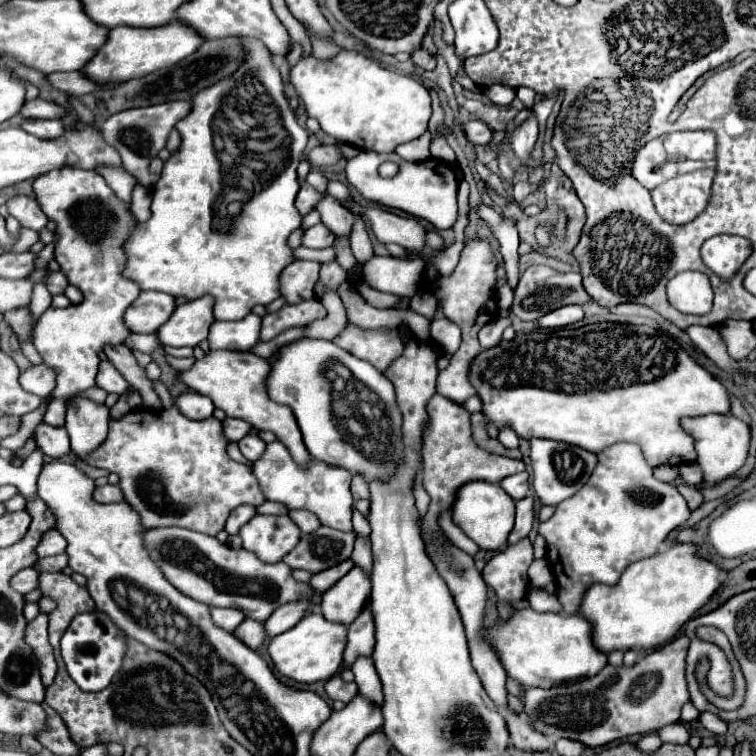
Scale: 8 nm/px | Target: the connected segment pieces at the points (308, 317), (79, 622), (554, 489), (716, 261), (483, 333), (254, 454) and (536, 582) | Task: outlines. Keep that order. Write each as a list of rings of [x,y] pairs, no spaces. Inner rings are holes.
[[[302,301],[298,305],[284,305],[276,313],[268,313],[262,317],[260,341],[272,341],[276,335],[292,329],[304,327],[306,323],[320,319],[326,315],[326,309],[320,301]]]
[[[94,611],[74,617],[74,621],[68,625],[66,633],[60,639],[60,647],[66,669],[82,691],[102,691],[110,685],[114,673],[122,665],[122,653],[126,651],[124,639],[124,631],[120,631],[104,613]]]
[[[534,439],[530,441],[532,445],[532,451],[530,451],[530,459],[532,459],[532,469],[534,469],[534,491],[536,495],[540,497],[540,501],[544,505],[558,505],[560,501],[572,497],[592,475],[598,459],[594,453],[586,451],[586,449],[580,449],[580,447],[574,447],[574,445],[566,445],[566,443],[560,443],[560,441],[548,441],[548,439]],[[556,457],[560,457],[560,475],[554,467],[554,461]]]
[[[716,235],[702,245],[702,261],[712,269],[722,281],[726,281],[728,271],[738,271],[750,255],[750,243],[734,235]]]
[[[494,319],[494,321],[486,323],[486,325],[480,329],[480,333],[478,333],[480,345],[482,345],[484,349],[490,349],[490,347],[498,345],[500,339],[502,339],[502,331],[506,329],[506,325],[508,325],[506,319]]]
[[[246,435],[242,441],[238,441],[238,447],[248,461],[256,461],[262,455],[262,449],[266,447],[266,443],[258,439],[258,435]]]
[[[534,559],[528,569],[528,577],[530,577],[530,585],[534,585],[534,587],[544,587],[554,579],[548,569],[546,559]]]

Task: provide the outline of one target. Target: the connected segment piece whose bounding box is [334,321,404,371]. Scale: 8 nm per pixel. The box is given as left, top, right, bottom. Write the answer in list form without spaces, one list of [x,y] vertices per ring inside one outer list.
[[[348,321],[346,329],[334,339],[348,353],[384,371],[404,349],[398,329],[360,329]]]

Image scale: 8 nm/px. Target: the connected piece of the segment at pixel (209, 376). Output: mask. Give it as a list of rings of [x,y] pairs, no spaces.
[[[210,351],[210,353],[206,353],[204,359],[196,361],[192,369],[180,373],[178,377],[186,385],[190,385],[194,391],[210,397],[214,407],[222,409],[228,417],[242,419],[242,421],[250,423],[252,429],[256,429],[256,431],[272,429],[276,439],[286,445],[292,459],[302,469],[306,469],[306,465],[308,465],[308,461],[312,461],[312,457],[310,457],[308,449],[304,447],[304,441],[302,441],[302,435],[294,421],[292,411],[286,405],[278,405],[276,401],[270,399],[268,387],[266,387],[268,375],[270,375],[270,363],[250,351]]]

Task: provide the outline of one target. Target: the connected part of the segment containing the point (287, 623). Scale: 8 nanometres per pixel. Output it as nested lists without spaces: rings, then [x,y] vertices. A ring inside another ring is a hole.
[[[306,603],[302,605],[282,605],[282,609],[276,609],[266,621],[264,621],[264,629],[268,637],[276,637],[280,633],[284,633],[286,629],[294,627],[306,613]]]

